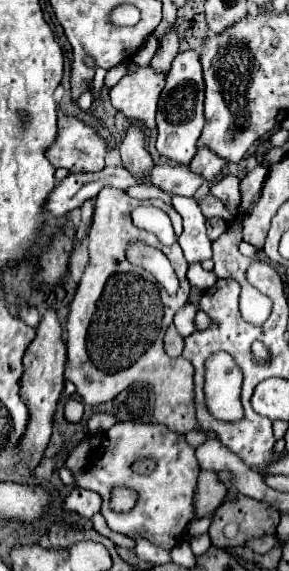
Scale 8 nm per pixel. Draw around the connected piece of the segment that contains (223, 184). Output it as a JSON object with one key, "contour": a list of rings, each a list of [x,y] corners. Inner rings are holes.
{"contour":[[[225,175],[211,187],[211,195],[221,199],[225,207],[235,207],[239,203],[239,179],[235,175]]]}

